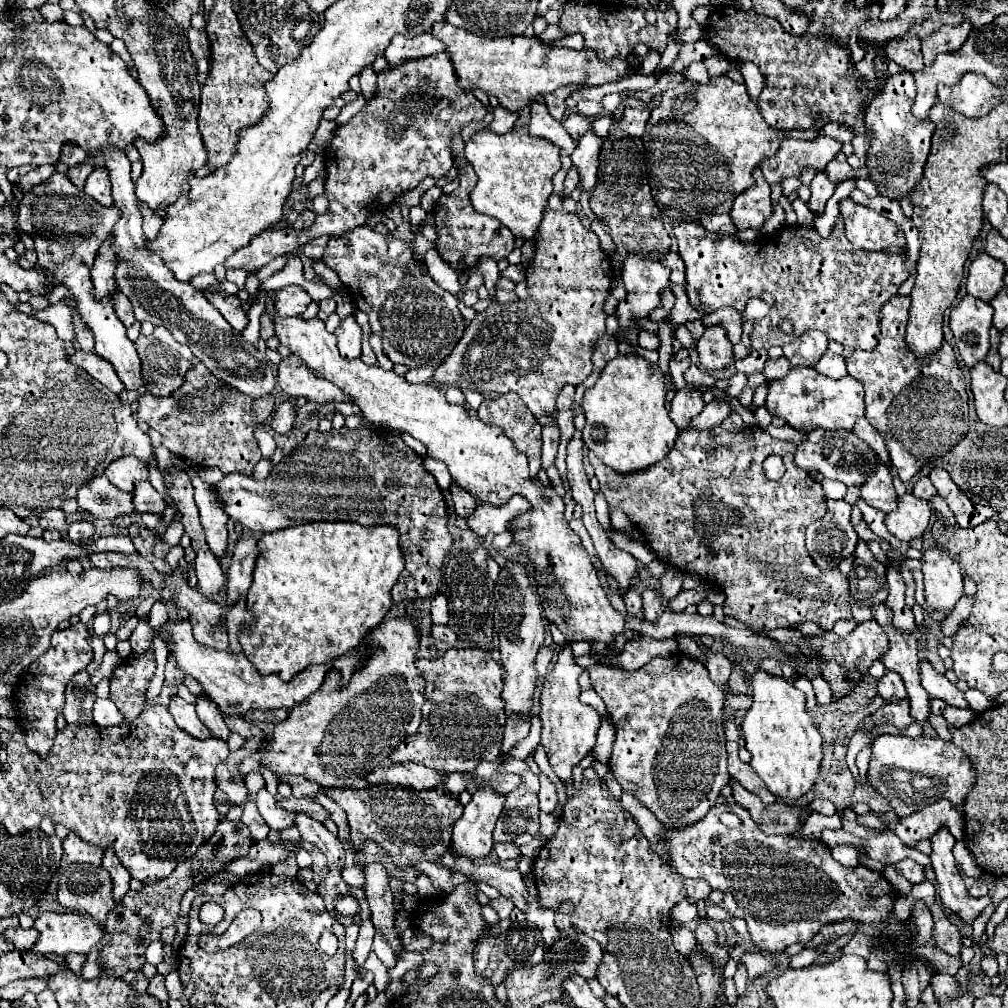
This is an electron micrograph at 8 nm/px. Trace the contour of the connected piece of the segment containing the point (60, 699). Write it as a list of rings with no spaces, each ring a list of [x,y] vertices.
[[[76,623],[64,631],[56,631],[52,635],[50,649],[44,655],[40,655],[34,661],[34,665],[30,665],[30,673],[26,673],[16,687],[14,697],[18,705],[18,725],[26,735],[24,745],[32,753],[40,755],[40,759],[46,759],[46,755],[52,749],[56,737],[56,717],[64,705],[64,687],[68,679],[78,671],[86,669],[94,659],[94,651],[88,645],[88,635],[90,633],[86,625],[82,623]]]

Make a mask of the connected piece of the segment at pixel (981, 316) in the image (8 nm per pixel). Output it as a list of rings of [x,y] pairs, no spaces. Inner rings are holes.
[[[966,295],[950,311],[950,329],[966,367],[982,361],[990,349],[988,331],[992,327],[992,307]]]

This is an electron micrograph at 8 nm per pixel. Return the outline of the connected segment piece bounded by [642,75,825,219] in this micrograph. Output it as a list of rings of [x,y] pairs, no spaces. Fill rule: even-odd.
[[[726,75],[712,77],[706,85],[684,81],[684,85],[662,95],[660,105],[652,111],[646,133],[642,135],[654,203],[670,219],[698,219],[702,213],[728,213],[736,195],[752,187],[752,169],[760,165],[764,157],[772,157],[784,137],[813,140],[824,125],[820,120],[807,131],[776,131],[766,125],[742,83],[736,83]]]

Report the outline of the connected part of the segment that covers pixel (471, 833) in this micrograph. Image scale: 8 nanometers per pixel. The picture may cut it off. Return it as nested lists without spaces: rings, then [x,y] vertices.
[[[480,789],[472,795],[452,833],[452,849],[458,857],[476,861],[492,853],[492,829],[502,813],[504,801],[492,789]]]

